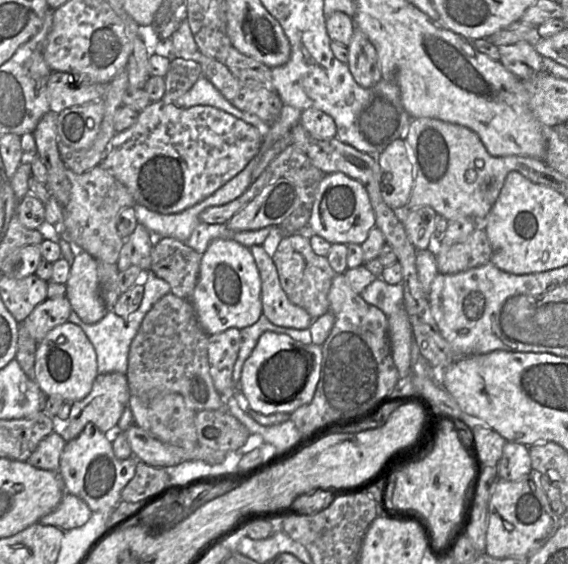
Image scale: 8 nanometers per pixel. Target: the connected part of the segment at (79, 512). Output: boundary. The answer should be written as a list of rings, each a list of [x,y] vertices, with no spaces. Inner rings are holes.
[[[65,492],[59,505],[49,514],[42,517],[42,525],[54,526],[63,531],[83,526],[92,515],[88,505],[76,495]]]

